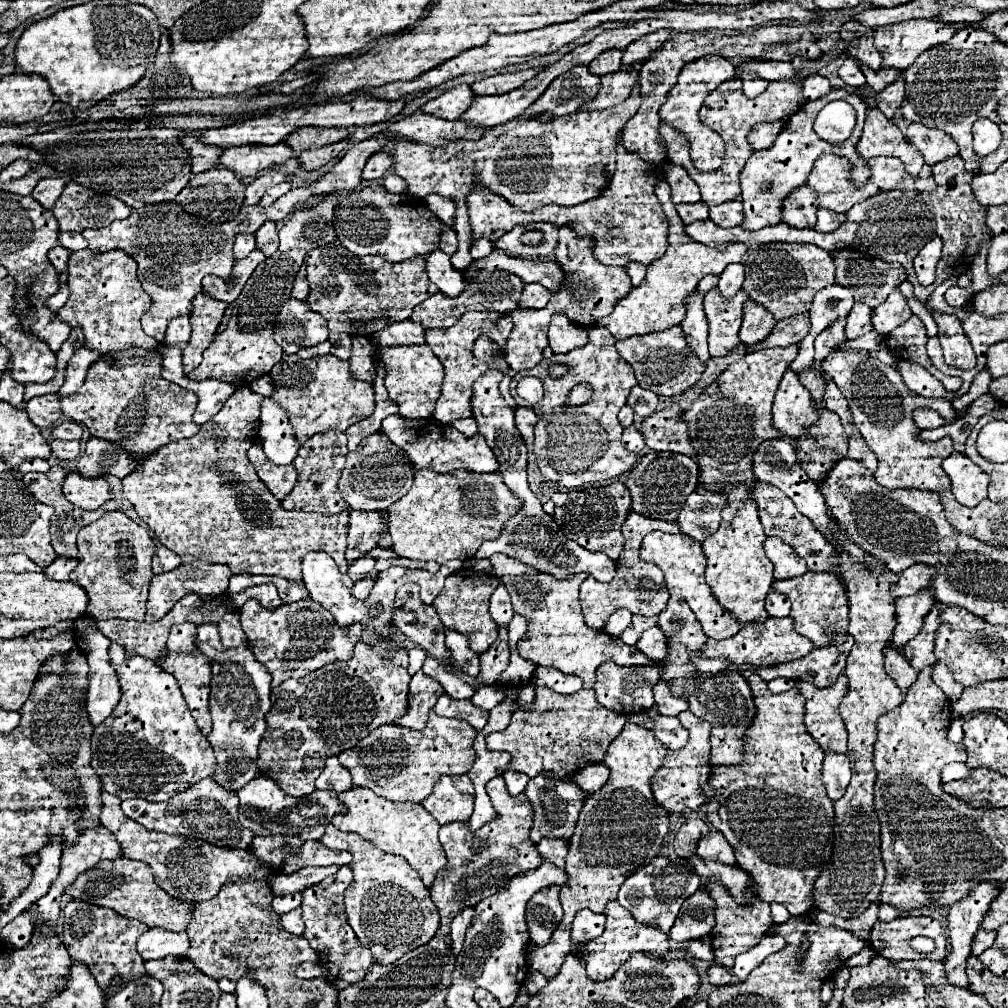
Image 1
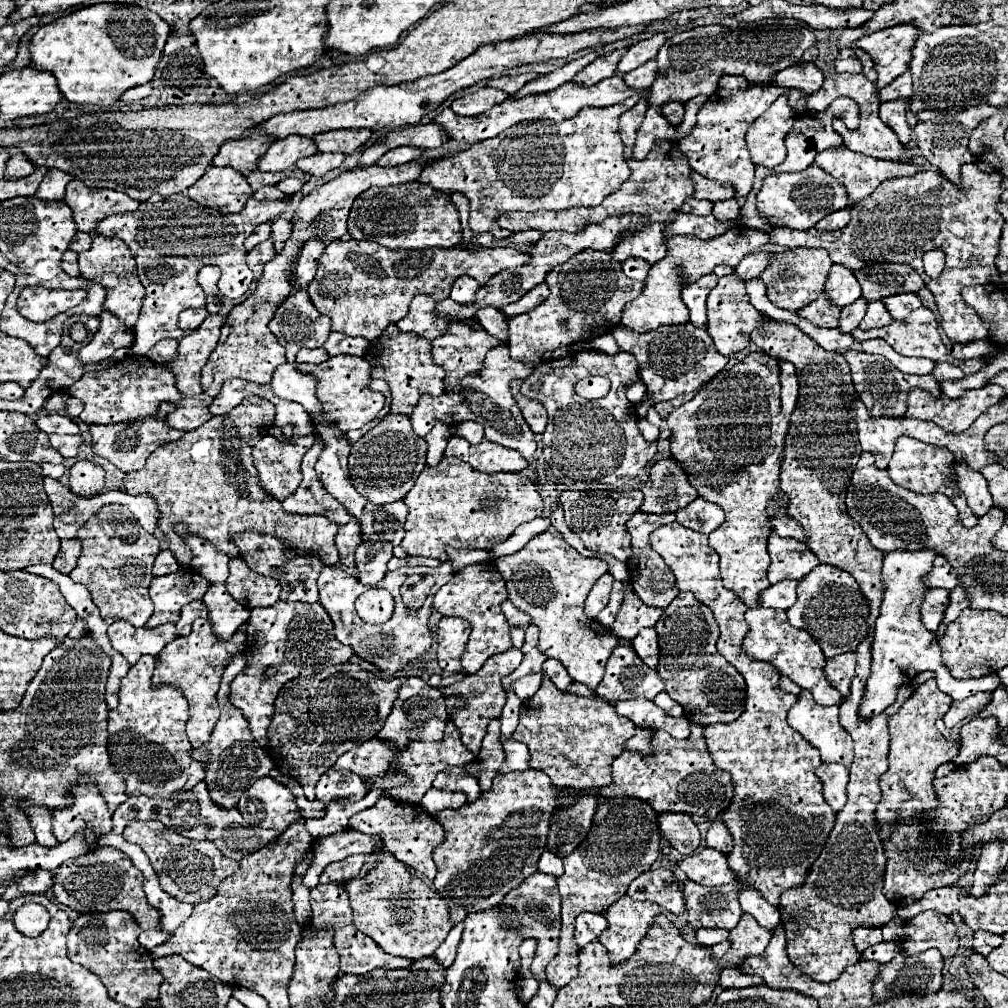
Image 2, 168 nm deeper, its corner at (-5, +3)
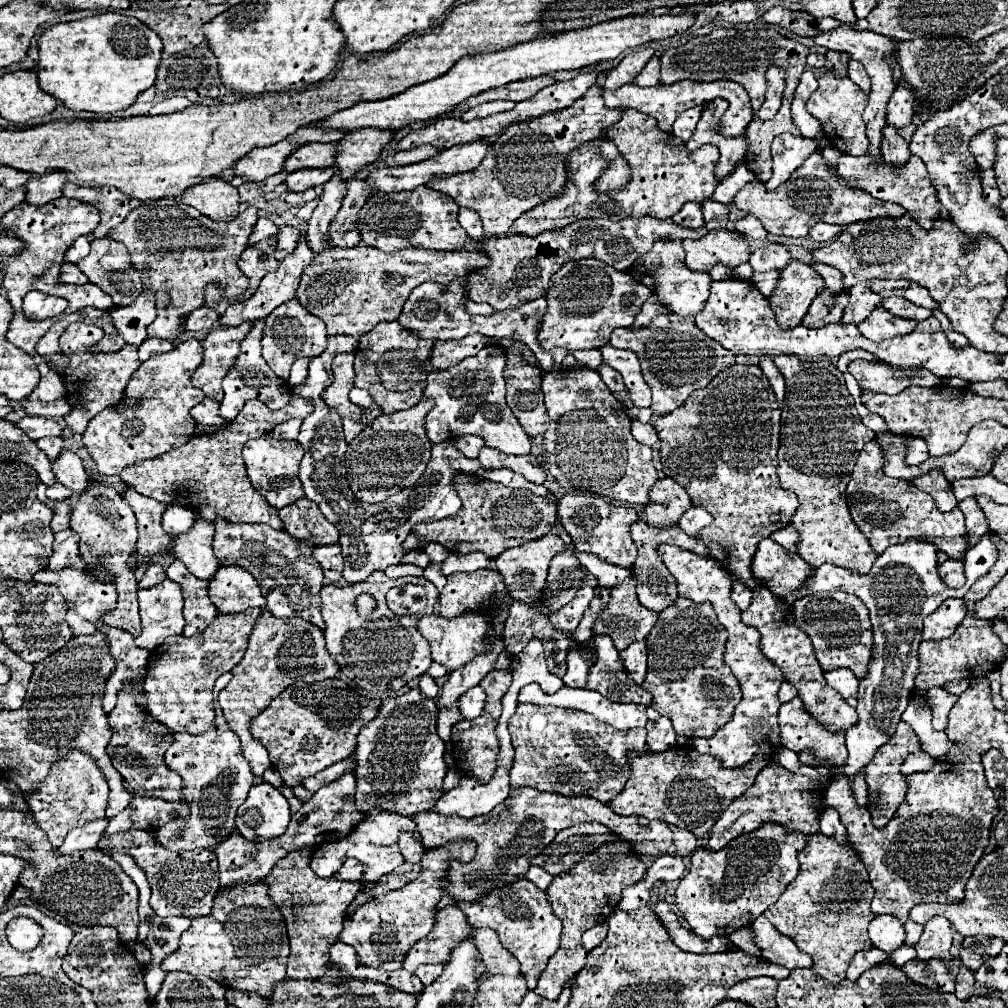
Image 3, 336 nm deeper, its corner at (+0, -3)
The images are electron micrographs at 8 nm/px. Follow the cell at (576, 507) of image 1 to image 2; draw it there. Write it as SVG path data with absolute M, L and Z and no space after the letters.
M639 489L629 491L563 491L559 503L565 513L565 523L577 533L577 537L591 551L605 551L627 561L631 557L631 541L625 523L633 513L639 511L643 503L643 493Z

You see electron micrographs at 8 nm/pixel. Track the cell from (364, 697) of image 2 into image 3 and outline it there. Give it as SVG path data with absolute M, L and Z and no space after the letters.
M328 679L324 683L288 687L288 691L276 697L268 705L268 709L264 709L260 715L256 715L256 719L252 719L250 723L252 737L266 747L272 767L280 771L286 785L290 787L300 785L300 779L304 775L316 775L316 771L322 771L336 761L348 759L356 749L356 735L360 727L364 727L364 723L370 723L376 717L380 699L366 699L348 687L340 687L340 683L342 683L340 679Z

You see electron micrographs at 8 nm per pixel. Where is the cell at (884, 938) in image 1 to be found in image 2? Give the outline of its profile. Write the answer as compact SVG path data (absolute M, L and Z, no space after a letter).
M925 911L903 925L903 953L919 955L931 947L939 949L943 959L951 959L959 947L955 923L937 911Z

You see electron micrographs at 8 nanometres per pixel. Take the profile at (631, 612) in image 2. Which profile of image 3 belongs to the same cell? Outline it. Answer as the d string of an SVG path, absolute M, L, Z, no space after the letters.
M630 575L622 583L618 583L610 589L610 601L598 613L598 617L592 625L592 635L608 635L614 641L614 647L618 651L624 651L628 647L628 643L646 639L650 629L656 625L656 619L658 619L658 613L642 607L640 601L636 599L636 579Z

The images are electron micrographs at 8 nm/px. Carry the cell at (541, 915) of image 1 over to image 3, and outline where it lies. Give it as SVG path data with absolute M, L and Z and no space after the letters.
M518 879L508 887L492 889L478 903L460 901L456 905L464 911L470 927L488 927L498 933L500 943L520 961L520 971L526 979L528 989L534 989L540 973L548 965L548 959L558 951L562 931L562 921L552 913L546 893L540 891L532 881Z

